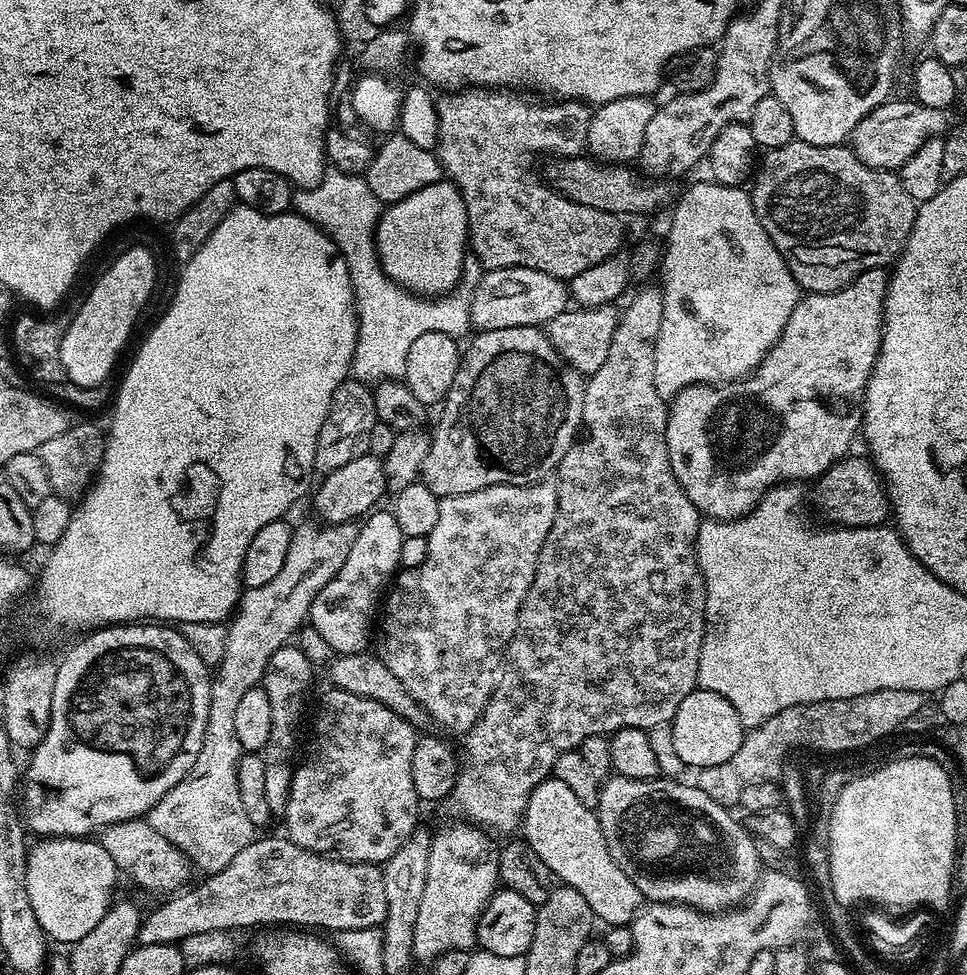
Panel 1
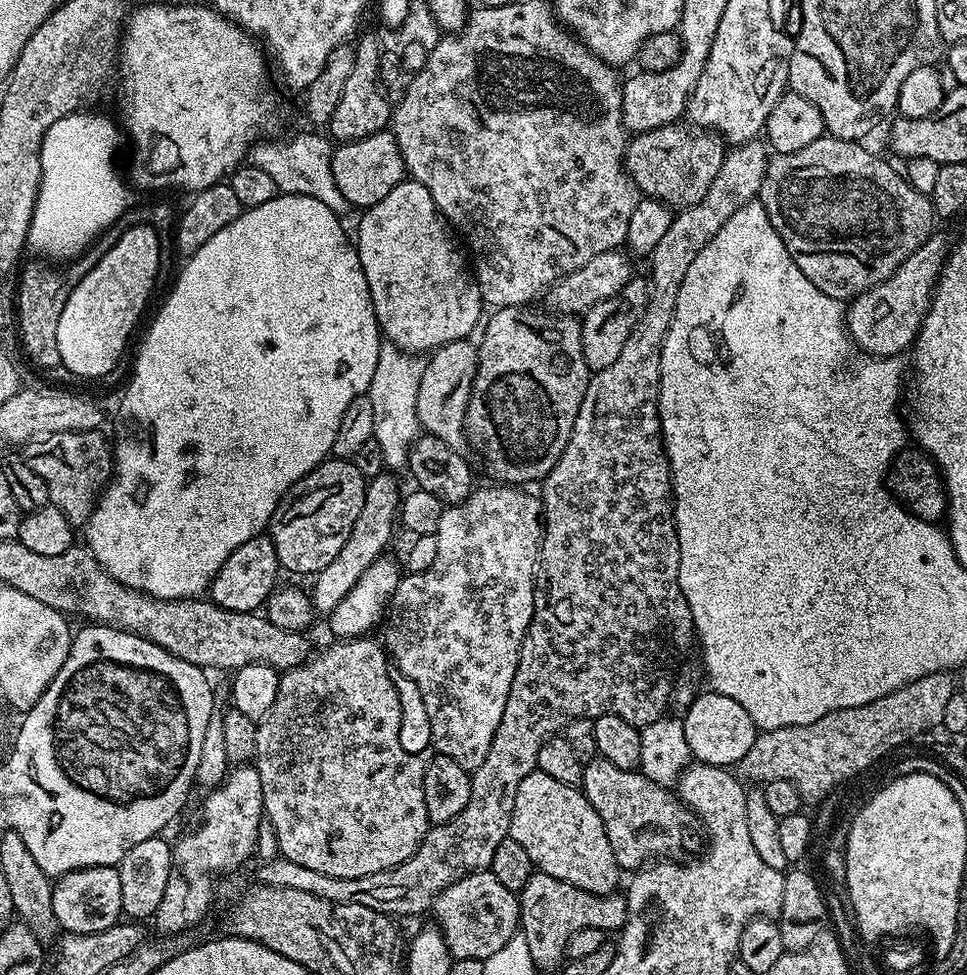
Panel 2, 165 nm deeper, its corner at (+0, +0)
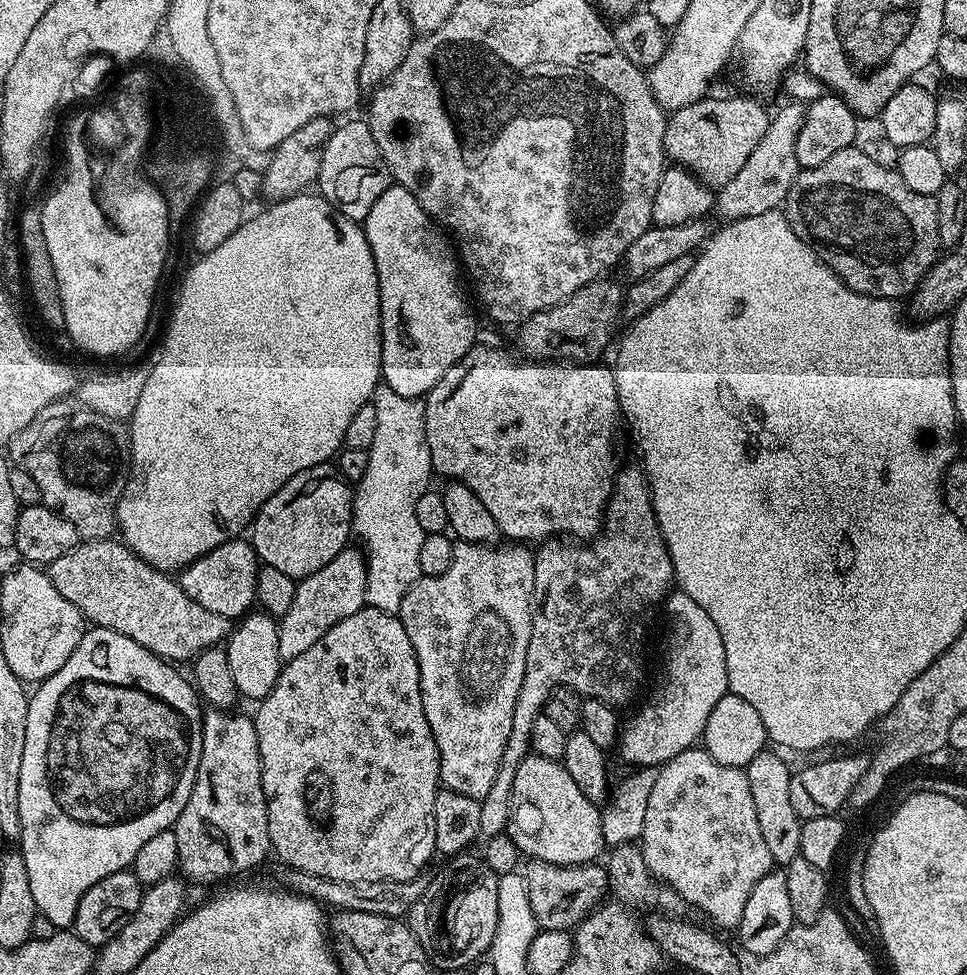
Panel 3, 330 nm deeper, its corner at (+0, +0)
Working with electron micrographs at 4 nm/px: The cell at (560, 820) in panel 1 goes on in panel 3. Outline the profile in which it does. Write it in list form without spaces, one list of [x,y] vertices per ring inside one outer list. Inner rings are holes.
[[[529,754],[518,766],[518,774],[512,787],[512,815],[506,832],[525,857],[550,862],[554,866],[591,864],[601,859],[600,851],[605,851],[606,848],[603,838],[603,818],[598,805],[590,798],[586,798],[582,790],[578,790],[578,782],[570,778],[561,761],[542,758],[535,754]]]

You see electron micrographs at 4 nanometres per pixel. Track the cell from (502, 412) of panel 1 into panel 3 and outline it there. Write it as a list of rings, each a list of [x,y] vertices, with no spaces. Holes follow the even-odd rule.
[[[608,278],[582,286],[561,304],[536,312],[519,325],[516,340],[525,357],[536,362],[592,362],[612,340],[612,323],[621,315],[625,289],[611,284]]]

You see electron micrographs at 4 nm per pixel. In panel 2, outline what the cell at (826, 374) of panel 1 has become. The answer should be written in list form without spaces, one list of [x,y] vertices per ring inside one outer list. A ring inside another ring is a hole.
[[[940,230],[933,231],[924,245],[914,250],[914,254],[910,254],[910,258],[906,258],[906,262],[902,262],[894,274],[890,274],[890,278],[878,282],[878,286],[866,290],[847,305],[848,332],[859,351],[869,356],[900,356],[915,345],[916,335],[920,333],[932,304],[932,293],[936,290],[949,251],[950,240],[948,244]]]

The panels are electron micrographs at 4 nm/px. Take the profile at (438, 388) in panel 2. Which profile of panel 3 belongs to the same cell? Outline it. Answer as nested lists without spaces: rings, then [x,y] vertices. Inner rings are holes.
[[[473,346],[469,352],[454,366],[438,378],[436,385],[423,397],[424,421],[426,422],[426,442],[430,446],[432,466],[437,473],[444,478],[465,484],[478,494],[482,506],[490,510],[494,522],[499,526],[501,533],[512,542],[528,542],[524,540],[536,540],[544,542],[549,538],[579,538],[588,542],[601,531],[606,519],[606,509],[612,498],[612,485],[616,479],[618,463],[616,464],[616,448],[612,443],[616,440],[616,419],[622,416],[620,411],[620,399],[616,389],[616,374],[611,367],[603,368],[600,362],[564,362],[559,366],[545,366],[540,362],[524,362],[519,364],[511,360],[504,352],[496,348],[480,348]]]

